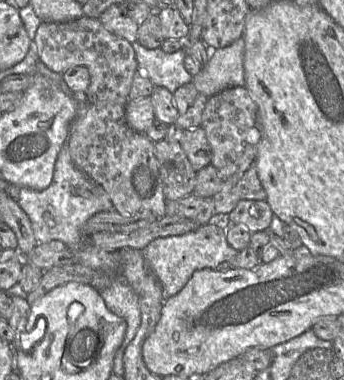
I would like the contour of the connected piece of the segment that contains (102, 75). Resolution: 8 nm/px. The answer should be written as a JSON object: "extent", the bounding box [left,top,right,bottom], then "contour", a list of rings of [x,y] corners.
{"extent":[33,16,138,105],"contour":[[[82,16],[70,22],[41,22],[33,42],[37,48],[39,60],[51,71],[63,74],[75,66],[85,66],[88,69],[90,84],[85,92],[88,104],[110,101],[126,105],[129,101],[132,81],[138,71],[135,51],[129,41],[109,32],[99,21],[99,18]]]}

